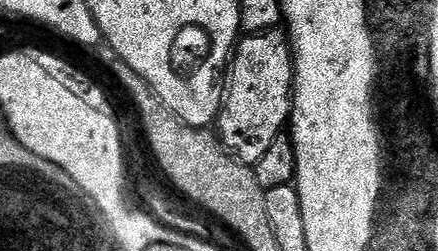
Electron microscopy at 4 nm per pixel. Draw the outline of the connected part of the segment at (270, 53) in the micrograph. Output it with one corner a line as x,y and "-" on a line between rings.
280,29
268,30
265,34
251,34
242,37
236,43
237,55
232,55
231,66
233,62
233,75
229,78
229,95
225,98
225,103
221,106
221,115
217,118
217,134
222,146
233,155
239,162
244,162
246,166
252,168
257,165
259,160
267,153
267,148
271,148
271,143
275,141
275,136
279,136
290,125
293,112
293,48
289,45
289,39

